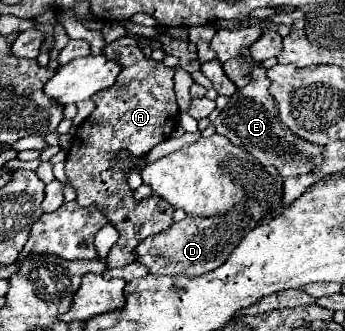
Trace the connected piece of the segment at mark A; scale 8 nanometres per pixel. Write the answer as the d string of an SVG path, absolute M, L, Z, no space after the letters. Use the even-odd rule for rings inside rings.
M122 36L122 38L106 44L104 54L108 58L120 62L122 72L112 88L106 88L106 90L92 96L92 100L96 102L96 110L84 120L84 124L78 126L78 132L72 140L72 148L70 148L68 158L66 158L66 174L70 178L72 188L76 190L76 202L84 208L88 208L88 206L100 208L104 212L104 216L108 218L108 222L120 234L118 242L110 248L108 256L104 258L106 270L108 270L108 268L120 268L124 264L136 261L136 246L142 240L146 240L148 236L164 232L172 224L172 212L174 212L174 208L166 200L160 200L158 196L150 196L150 198L142 200L140 204L136 204L132 198L132 190L128 188L128 180L126 180L128 174L126 172L112 172L110 162L112 162L112 158L116 158L116 152L120 152L120 150L128 150L128 152L132 152L132 156L144 156L156 144L170 138L170 132L178 126L178 112L180 110L178 110L176 96L174 96L174 80L172 80L174 68L166 68L162 62L146 58L142 54L142 48L138 46L138 40L134 40L130 36Z

